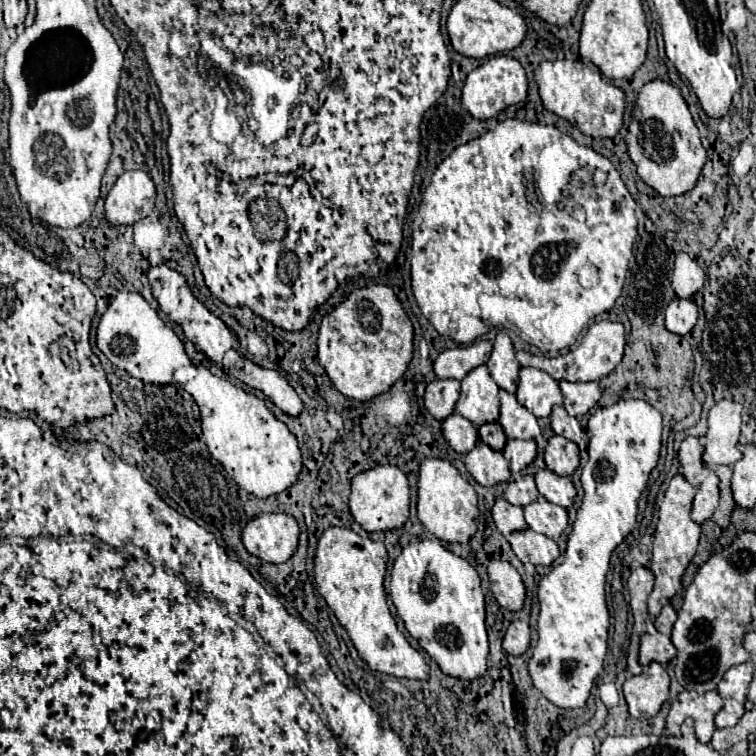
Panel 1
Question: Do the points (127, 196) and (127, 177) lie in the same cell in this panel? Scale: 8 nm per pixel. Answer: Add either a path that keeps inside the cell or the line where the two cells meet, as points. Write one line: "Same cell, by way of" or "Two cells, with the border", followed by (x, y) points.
Same cell, by way of (127, 187)

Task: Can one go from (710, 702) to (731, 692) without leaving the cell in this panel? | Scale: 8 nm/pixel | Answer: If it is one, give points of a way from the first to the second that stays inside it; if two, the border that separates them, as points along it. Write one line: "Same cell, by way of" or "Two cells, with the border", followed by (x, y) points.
Two cells, with the border (717, 690), (718, 694), (723, 698), (722, 709), (716, 714), (715, 717), (715, 727), (717, 729)

